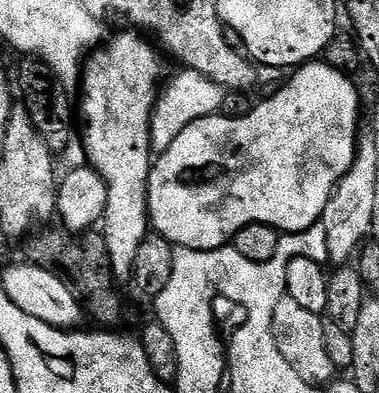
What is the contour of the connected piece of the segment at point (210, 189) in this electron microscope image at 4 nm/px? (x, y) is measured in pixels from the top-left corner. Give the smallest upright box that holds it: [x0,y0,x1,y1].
[146,60,362,250]

